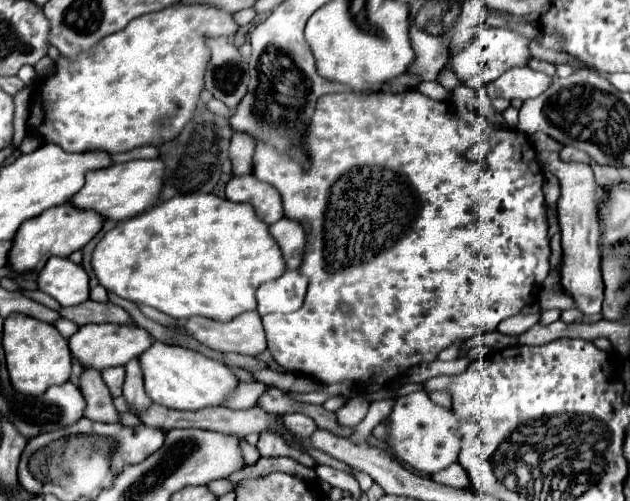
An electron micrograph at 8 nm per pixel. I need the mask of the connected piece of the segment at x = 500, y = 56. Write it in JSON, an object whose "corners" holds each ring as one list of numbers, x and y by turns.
{"corners":[[484,26,478,30,478,34,472,38,472,42,462,52,452,56,450,64,462,84,468,84,468,86,480,90,482,86,500,78,506,70,510,70,514,66,528,66,528,62,532,58,528,46,530,46,530,38,524,38,522,34,518,34,512,28]]}

